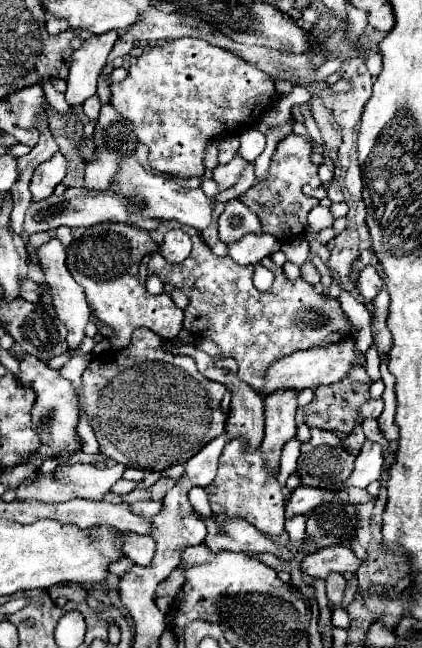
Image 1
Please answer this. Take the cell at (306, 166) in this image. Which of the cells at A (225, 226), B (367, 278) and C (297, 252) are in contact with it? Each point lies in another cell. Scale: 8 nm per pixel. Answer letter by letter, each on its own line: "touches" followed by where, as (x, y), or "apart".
A: touches (252, 212)
B: apart
C: touches (292, 236)

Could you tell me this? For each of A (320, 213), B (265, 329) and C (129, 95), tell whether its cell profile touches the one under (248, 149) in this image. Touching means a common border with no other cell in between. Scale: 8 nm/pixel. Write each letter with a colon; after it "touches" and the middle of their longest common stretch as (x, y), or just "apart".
A: apart
B: apart
C: touches (243, 128)

